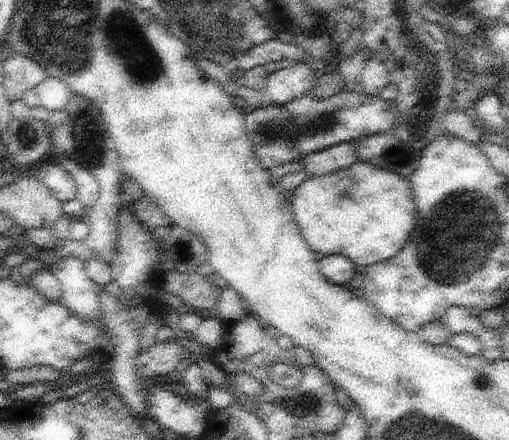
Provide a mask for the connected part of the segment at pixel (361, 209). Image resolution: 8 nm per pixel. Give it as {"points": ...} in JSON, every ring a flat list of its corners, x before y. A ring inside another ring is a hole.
{"points":[[356,160,350,167,328,175,309,177,303,181,288,199,296,223,312,248,325,256,342,254,357,266,368,266,394,257,409,241,417,222,417,205,411,179,386,168]]}

